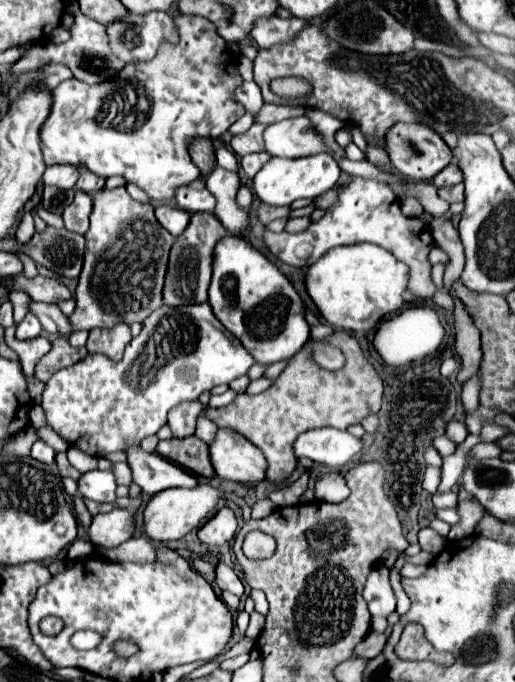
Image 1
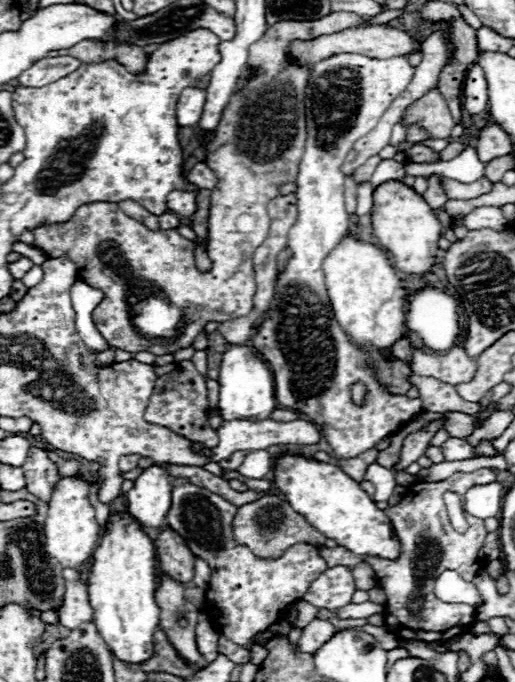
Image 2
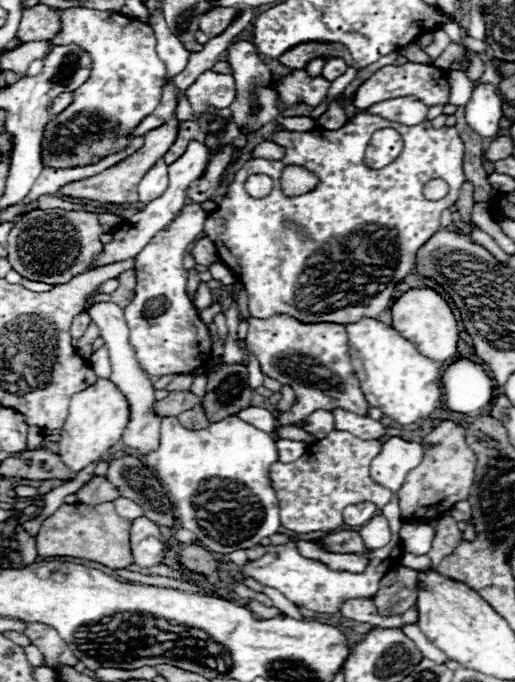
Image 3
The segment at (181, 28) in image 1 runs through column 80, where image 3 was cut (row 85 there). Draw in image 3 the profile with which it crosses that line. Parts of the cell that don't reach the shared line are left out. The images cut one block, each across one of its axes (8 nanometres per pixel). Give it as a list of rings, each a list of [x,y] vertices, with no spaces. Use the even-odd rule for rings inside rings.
[[[68,8],[60,14],[62,32],[52,38],[54,44],[80,44],[92,56],[92,76],[84,82],[78,90],[74,90],[72,104],[50,118],[44,128],[42,140],[42,162],[48,168],[76,168],[94,164],[94,160],[106,158],[110,154],[122,152],[130,146],[130,134],[136,130],[144,116],[152,114],[154,108],[160,104],[162,90],[168,84],[166,66],[156,54],[156,38],[152,28],[146,22],[126,18],[118,12],[102,12],[102,10],[86,10],[86,8]]]

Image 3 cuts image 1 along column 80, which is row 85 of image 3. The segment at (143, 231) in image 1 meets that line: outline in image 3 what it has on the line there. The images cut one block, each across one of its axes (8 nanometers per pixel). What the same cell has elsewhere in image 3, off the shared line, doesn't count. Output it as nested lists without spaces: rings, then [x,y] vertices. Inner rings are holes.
[[[306,68],[300,70],[292,70],[288,74],[284,74],[280,80],[274,80],[274,90],[278,92],[278,98],[290,106],[290,104],[308,104],[308,106],[318,106],[328,88],[330,82],[324,76],[316,76],[310,78]]]

